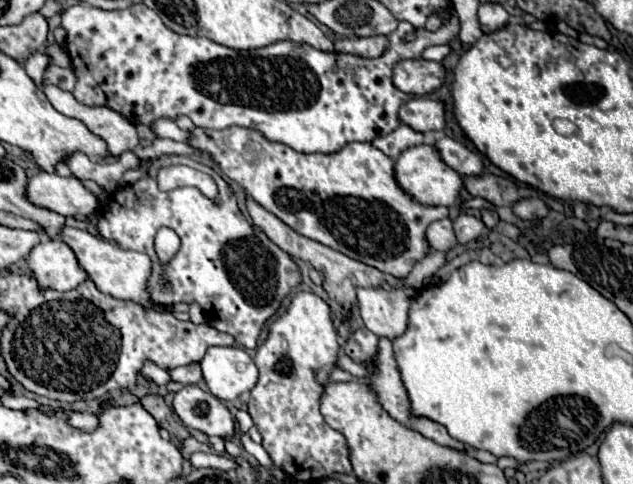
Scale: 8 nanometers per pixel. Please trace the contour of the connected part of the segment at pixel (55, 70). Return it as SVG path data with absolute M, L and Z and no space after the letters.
M51 64L43 76L43 82L51 82L55 86L59 86L61 90L67 90L71 92L73 86L77 84L75 80L75 72L73 70L67 70L67 68L59 68L55 64Z

